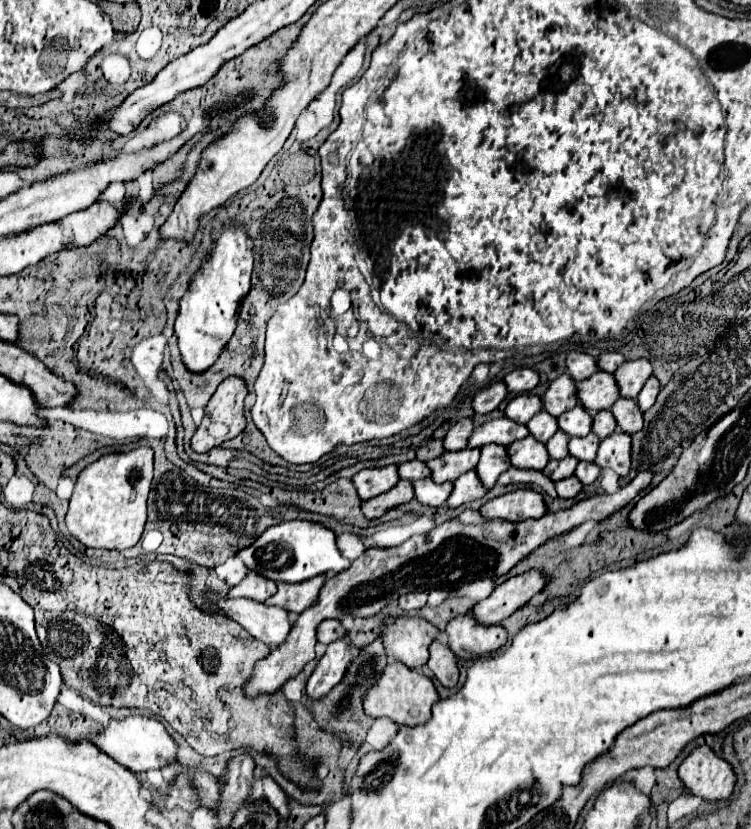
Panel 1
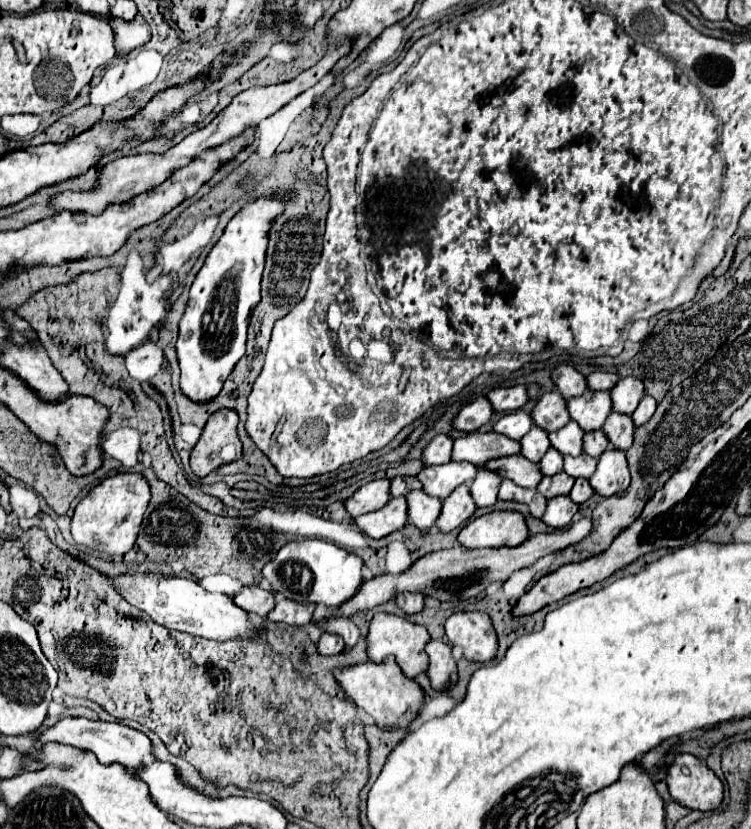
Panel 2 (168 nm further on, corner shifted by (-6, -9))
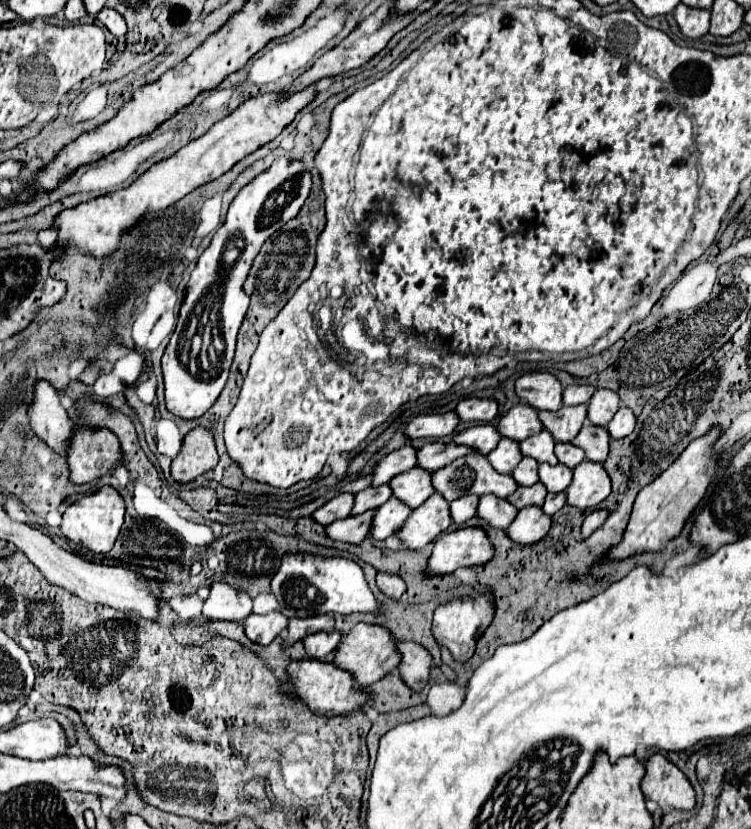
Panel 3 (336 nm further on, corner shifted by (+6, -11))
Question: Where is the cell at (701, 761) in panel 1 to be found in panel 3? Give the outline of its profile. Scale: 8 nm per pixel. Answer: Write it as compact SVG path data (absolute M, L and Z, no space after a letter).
M655 753L647 761L645 769L647 773L641 781L645 799L657 801L665 813L669 809L691 811L695 807L695 789L675 763L665 759L661 753Z

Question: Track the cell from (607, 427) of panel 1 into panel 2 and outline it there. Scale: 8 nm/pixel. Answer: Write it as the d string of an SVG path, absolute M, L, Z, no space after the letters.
M589 431L583 435L583 453L589 455L589 457L599 457L605 449L609 447L609 441L607 437L603 435L603 431Z

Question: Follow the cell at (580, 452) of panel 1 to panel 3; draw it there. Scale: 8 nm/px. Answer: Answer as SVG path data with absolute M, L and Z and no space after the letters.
M549 463L539 465L539 481L551 493L565 491L569 487L571 479L573 479L573 469L565 467L563 463L559 463L559 465L549 465Z

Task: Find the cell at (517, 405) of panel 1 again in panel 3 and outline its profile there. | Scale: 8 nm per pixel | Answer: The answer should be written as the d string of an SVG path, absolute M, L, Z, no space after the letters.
M475 425L469 427L461 433L457 433L453 437L453 443L459 445L471 445L475 449L479 449L483 455L489 455L489 451L493 451L493 447L499 443L501 433L495 425Z

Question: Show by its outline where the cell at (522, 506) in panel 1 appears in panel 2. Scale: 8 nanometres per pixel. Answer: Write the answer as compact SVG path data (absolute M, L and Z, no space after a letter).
M493 511L467 523L461 529L457 541L467 549L481 549L481 547L515 547L527 537L529 537L527 525L521 513Z

